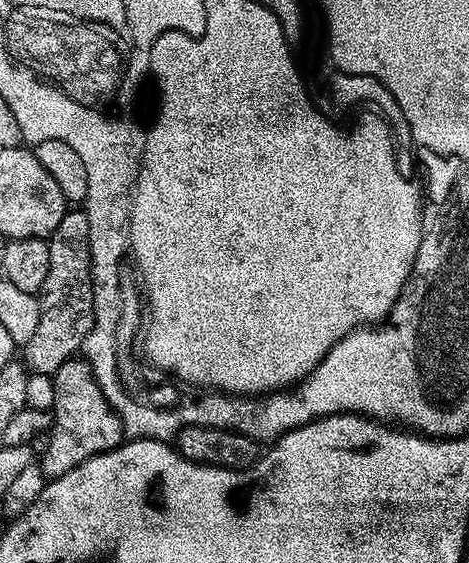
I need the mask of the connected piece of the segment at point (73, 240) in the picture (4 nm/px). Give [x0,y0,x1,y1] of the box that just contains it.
[22,209,94,375]

